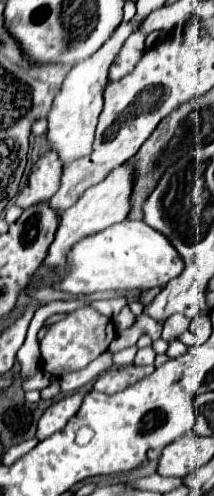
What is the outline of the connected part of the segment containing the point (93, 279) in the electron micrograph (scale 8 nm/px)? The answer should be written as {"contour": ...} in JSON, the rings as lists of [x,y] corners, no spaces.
{"contour":[[[123,220],[93,236],[83,238],[75,244],[69,258],[73,262],[73,270],[63,278],[59,288],[73,294],[91,294],[117,288],[147,290],[165,286],[183,270],[183,258],[179,256],[179,252],[175,252],[167,236],[155,232],[151,226],[143,224],[143,220]]]}

